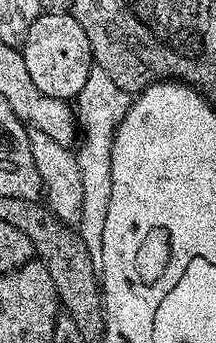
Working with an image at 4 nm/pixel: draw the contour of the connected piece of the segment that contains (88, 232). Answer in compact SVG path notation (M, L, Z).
M92 65L89 80L85 80L85 88L81 88L78 98L73 102L77 111L77 126L81 131L77 157L83 181L83 214L78 220L77 229L79 238L85 240L85 248L89 248L93 268L98 271L101 271L101 240L105 237L105 216L109 216L109 192L113 188L113 140L132 101L132 95L117 88L109 72Z

